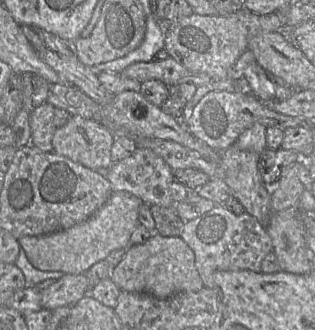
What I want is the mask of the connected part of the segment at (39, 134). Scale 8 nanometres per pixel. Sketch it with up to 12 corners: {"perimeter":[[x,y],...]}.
{"perimeter":[[48,102],[30,113],[30,144],[52,152],[55,107]]}

